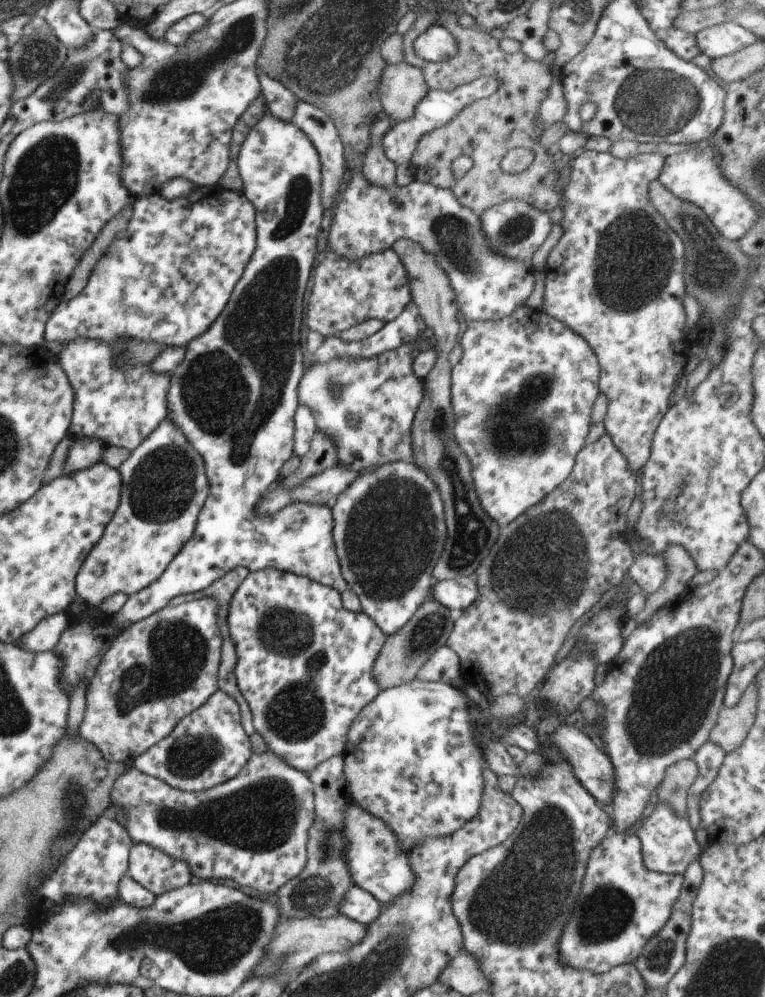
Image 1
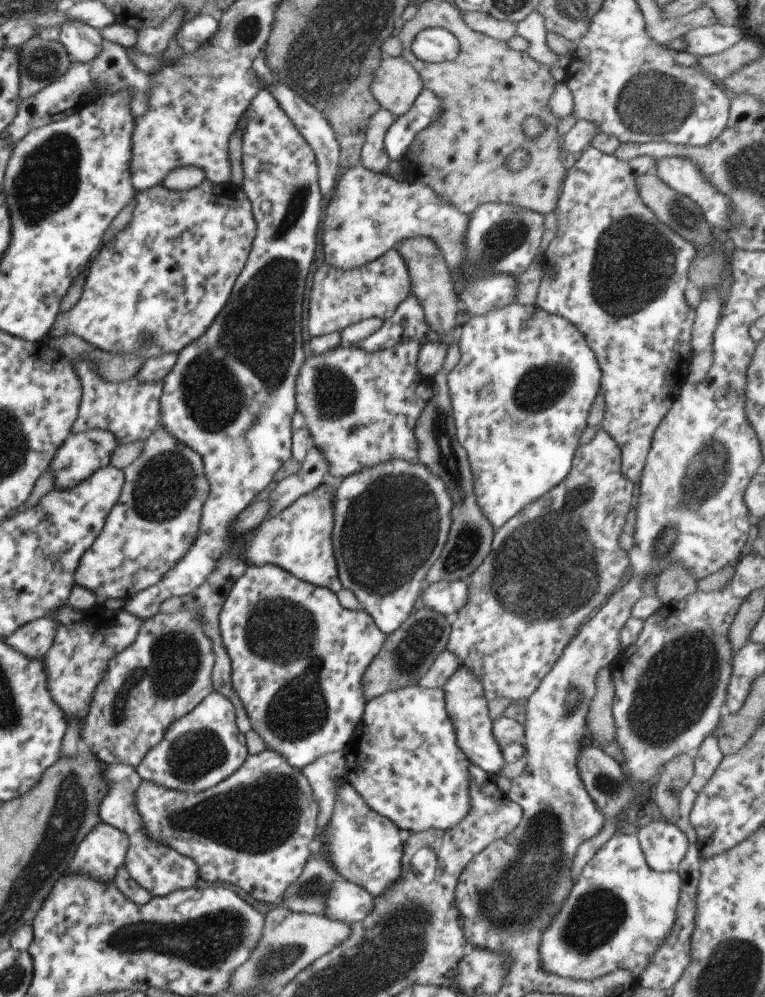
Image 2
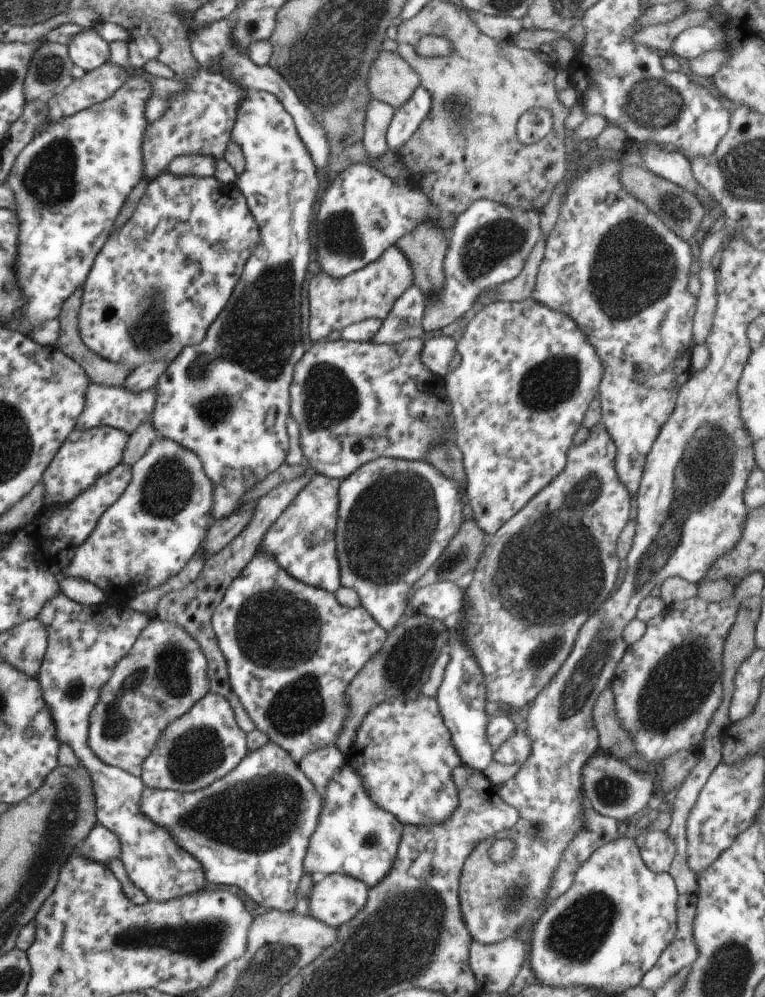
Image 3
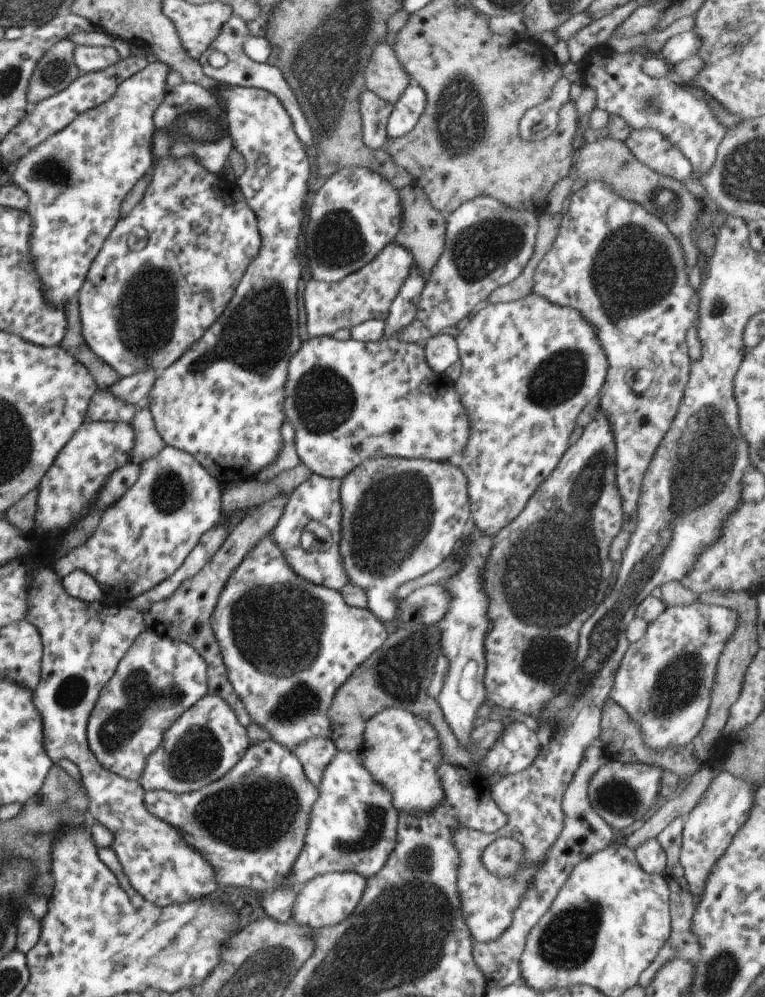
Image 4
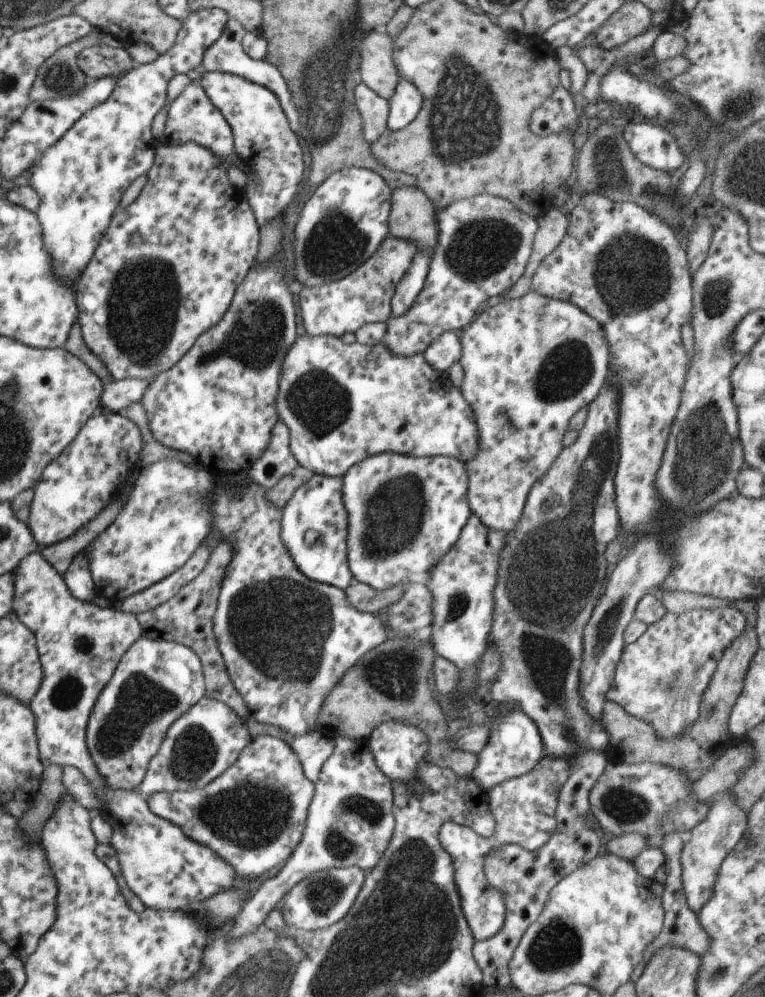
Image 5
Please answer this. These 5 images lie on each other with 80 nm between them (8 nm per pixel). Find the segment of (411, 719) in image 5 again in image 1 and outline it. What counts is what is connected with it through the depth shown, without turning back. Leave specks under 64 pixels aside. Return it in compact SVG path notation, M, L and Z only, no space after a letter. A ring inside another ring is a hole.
M431 598L423 601L414 615L397 632L386 637L383 646L373 661L371 674L381 690L396 687L416 678L424 662L443 645L451 632L452 621L449 610Z

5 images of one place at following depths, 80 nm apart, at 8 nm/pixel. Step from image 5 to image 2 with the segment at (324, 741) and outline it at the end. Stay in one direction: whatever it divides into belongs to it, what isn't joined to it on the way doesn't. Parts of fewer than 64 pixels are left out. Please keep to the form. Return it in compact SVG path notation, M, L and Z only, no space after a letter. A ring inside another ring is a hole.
M343 751L318 756L299 771L309 783L318 806L318 813L316 814L318 834L315 835L315 842L312 843L312 849L314 849L315 844L320 845L324 826L331 816L335 789L344 781L346 770Z

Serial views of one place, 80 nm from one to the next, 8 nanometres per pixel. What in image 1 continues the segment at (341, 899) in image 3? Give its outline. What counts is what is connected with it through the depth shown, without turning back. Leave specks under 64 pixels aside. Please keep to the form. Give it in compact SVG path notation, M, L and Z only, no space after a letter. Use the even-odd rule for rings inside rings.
M353 884L342 896L338 904L338 914L362 925L374 921L384 906L377 902L366 890Z

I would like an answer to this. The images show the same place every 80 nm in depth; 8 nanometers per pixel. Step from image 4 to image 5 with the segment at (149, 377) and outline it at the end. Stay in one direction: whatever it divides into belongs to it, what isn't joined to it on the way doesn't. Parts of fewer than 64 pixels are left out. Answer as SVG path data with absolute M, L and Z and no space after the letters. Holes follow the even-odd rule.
M127 378L109 381L102 386L99 405L104 413L122 413L127 406L140 402L147 385L147 378Z

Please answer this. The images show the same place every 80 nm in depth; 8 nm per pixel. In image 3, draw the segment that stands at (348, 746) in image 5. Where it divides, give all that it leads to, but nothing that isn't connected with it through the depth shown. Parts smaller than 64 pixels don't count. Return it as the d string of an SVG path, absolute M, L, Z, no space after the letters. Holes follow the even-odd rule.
M343 760L338 773L326 782L316 825L308 840L307 850L302 860L304 874L322 877L337 873L356 878L367 888L372 887L381 881L393 866L401 831L402 824L391 813L376 807L369 793L364 789L360 774Z

